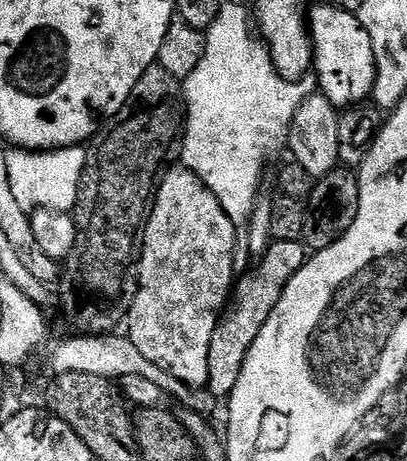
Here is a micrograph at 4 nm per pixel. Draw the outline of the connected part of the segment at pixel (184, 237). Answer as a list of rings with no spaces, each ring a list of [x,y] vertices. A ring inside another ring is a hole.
[[[174,165],[167,171],[166,176],[162,178],[162,184],[158,190],[158,195],[154,198],[154,210],[150,212],[150,220],[146,226],[146,236],[142,247],[142,260],[138,266],[138,292],[134,298],[134,303],[130,306],[128,316],[128,337],[152,365],[160,365],[160,369],[168,369],[172,377],[178,377],[192,389],[205,388],[208,381],[208,345],[212,345],[212,333],[216,333],[218,319],[226,310],[226,304],[230,302],[230,292],[234,290],[236,274],[234,275],[234,254],[240,251],[240,231],[235,227],[234,222],[224,213],[220,201],[210,190],[202,184],[202,179],[196,177],[192,172],[187,171],[185,166]]]

